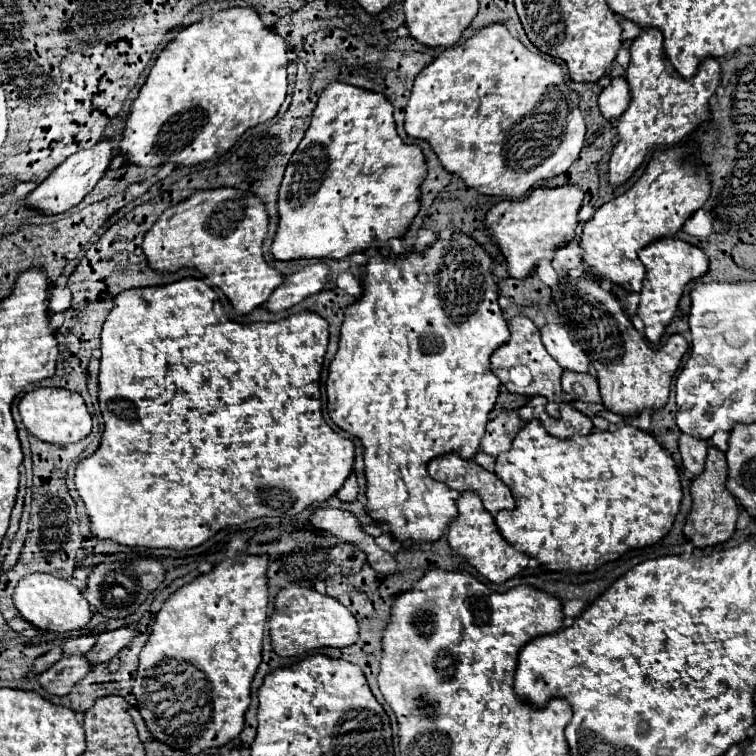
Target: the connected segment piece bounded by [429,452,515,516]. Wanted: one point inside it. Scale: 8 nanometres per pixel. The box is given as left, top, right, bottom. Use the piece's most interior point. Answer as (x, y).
(460, 475)

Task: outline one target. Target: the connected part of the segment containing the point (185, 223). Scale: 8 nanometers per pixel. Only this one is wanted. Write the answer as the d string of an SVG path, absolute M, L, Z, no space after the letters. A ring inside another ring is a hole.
M235 188L203 190L159 216L143 240L143 252L151 270L161 274L197 268L203 278L223 290L233 312L245 316L263 306L283 278L263 260L261 246L267 236L267 224L267 210L257 196Z

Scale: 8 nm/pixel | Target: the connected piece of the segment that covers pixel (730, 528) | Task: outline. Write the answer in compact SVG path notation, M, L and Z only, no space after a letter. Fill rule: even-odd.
M709 448L707 464L701 476L697 476L691 484L691 496L693 496L693 510L687 518L687 524L683 528L683 534L695 548L707 548L727 542L735 532L735 522L739 516L739 504L725 488L727 482L727 460L725 454L717 448Z

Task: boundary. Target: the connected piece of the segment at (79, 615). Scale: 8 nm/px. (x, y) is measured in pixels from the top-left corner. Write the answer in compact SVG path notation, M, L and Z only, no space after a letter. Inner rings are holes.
M31 574L31 576L25 576L25 580L19 580L13 594L13 602L23 620L51 634L69 634L73 630L81 630L91 620L89 602L83 598L79 588L51 574Z

